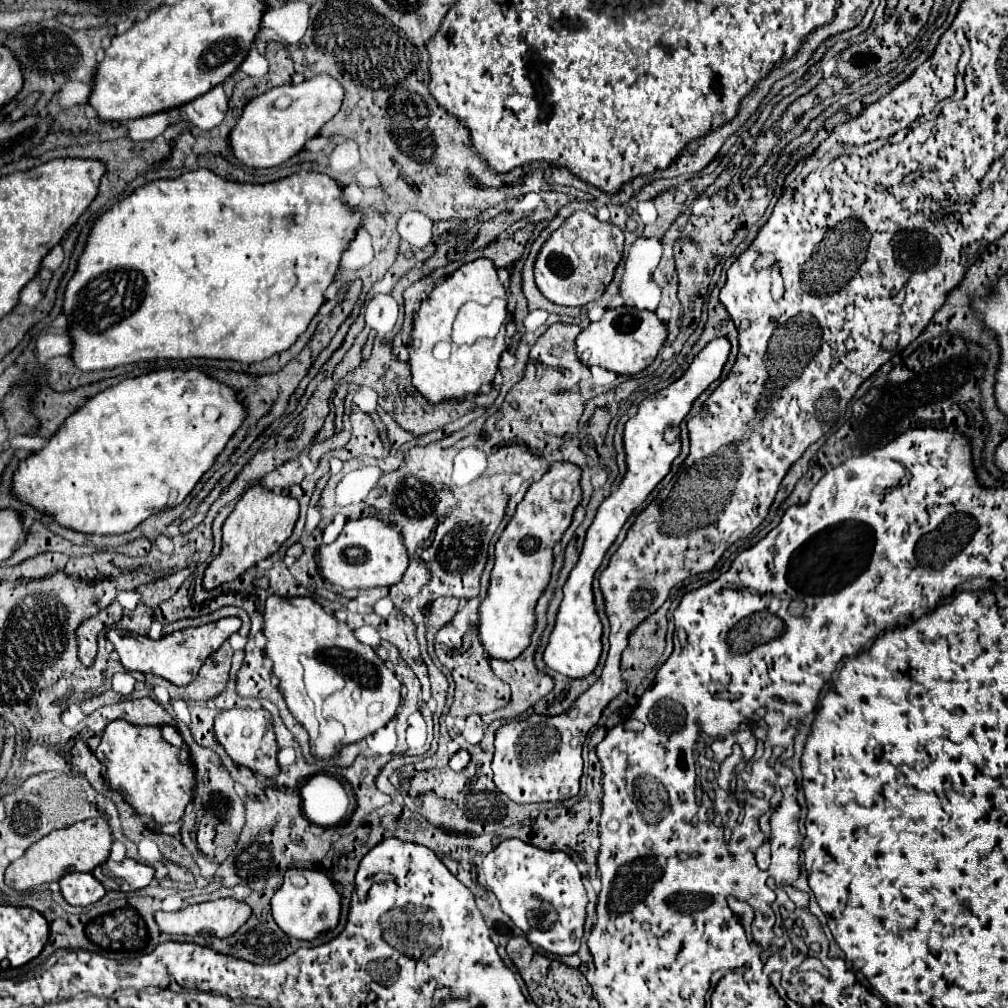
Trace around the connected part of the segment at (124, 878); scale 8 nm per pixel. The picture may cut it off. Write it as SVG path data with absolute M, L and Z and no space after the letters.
M108 859L94 869L94 877L108 891L136 891L148 887L154 881L154 867L134 859L124 859L122 863Z

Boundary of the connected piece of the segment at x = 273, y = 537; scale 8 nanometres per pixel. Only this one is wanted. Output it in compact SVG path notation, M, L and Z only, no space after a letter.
M262 485L250 487L236 503L230 517L224 521L222 533L222 551L220 555L208 565L204 573L204 589L214 589L226 581L234 581L246 569L260 563L262 559L274 555L284 541L290 539L294 523L298 519L298 501L286 495L276 495Z

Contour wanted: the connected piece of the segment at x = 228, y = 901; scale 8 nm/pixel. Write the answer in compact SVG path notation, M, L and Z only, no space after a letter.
M226 897L226 899L216 899L216 901L192 905L192 907L186 907L182 911L176 911L176 913L158 911L154 917L156 917L158 927L164 933L170 933L170 935L228 937L228 935L234 935L234 931L238 931L238 927L242 927L250 919L250 907L246 903L242 903L242 901L236 901L232 897Z

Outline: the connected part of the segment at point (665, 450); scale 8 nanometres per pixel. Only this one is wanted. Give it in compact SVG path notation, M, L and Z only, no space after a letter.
M718 337L710 341L690 363L686 373L668 385L666 389L650 395L644 399L638 407L638 413L634 419L630 419L624 427L624 451L626 451L626 463L628 473L622 479L616 493L612 493L600 507L594 517L594 523L590 525L586 533L586 541L580 553L580 559L576 567L572 569L566 585L564 585L564 599L556 617L556 627L550 635L550 641L544 651L544 663L566 675L566 677L588 677L600 659L602 653L602 621L598 617L596 605L594 605L594 593L592 593L592 581L596 569L602 565L602 559L610 545L616 541L620 529L624 527L626 519L634 513L636 507L640 507L646 497L652 493L652 489L670 473L672 461L680 455L682 441L680 441L680 423L690 413L692 403L714 383L720 379L724 365L728 363L730 355L730 341L728 337Z

